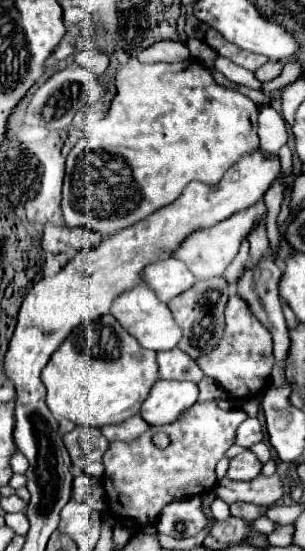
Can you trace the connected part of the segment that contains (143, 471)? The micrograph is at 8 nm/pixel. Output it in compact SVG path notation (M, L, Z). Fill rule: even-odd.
M215 401L195 403L175 423L163 427L151 427L141 439L131 443L115 441L103 455L105 473L101 477L109 497L109 511L117 519L133 521L137 527L155 525L161 509L175 499L203 495L217 483L215 465L225 457L227 449L235 443L237 427L247 419L241 409L221 411ZM161 431L169 435L171 445L167 449L153 445L153 435Z

